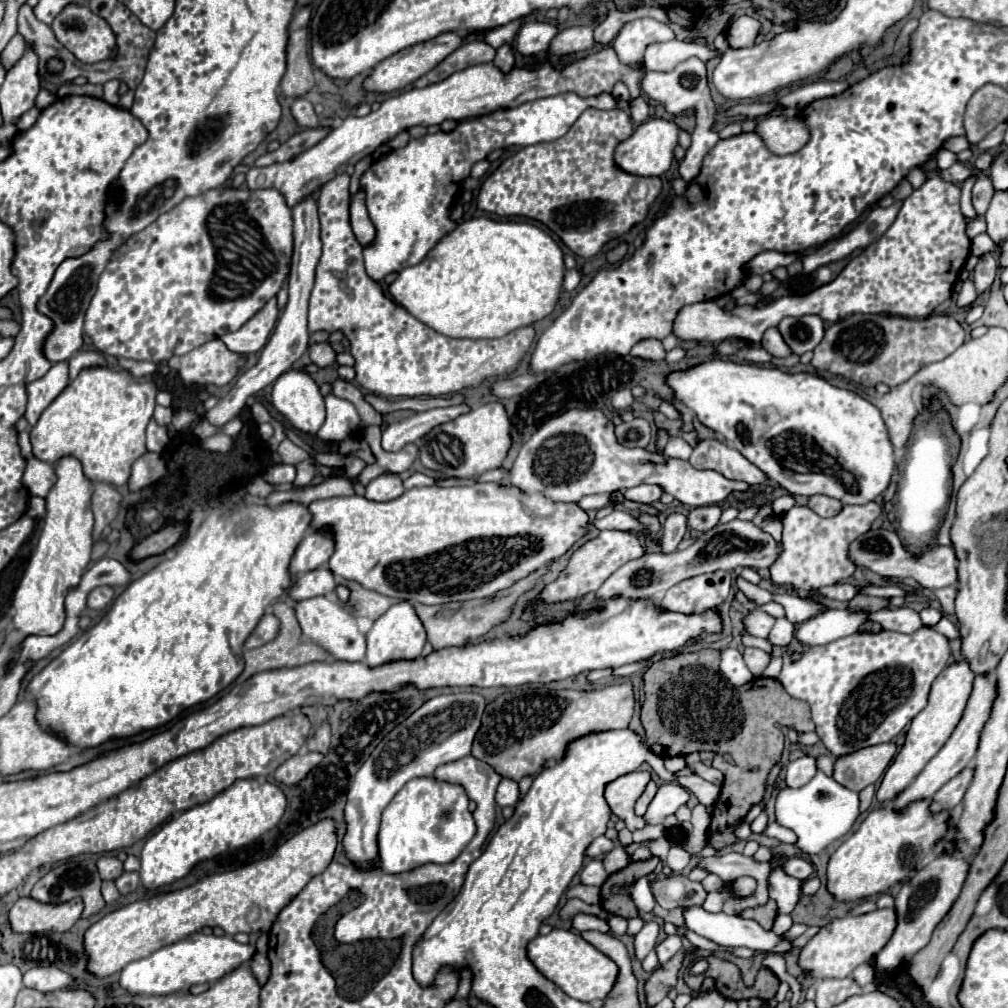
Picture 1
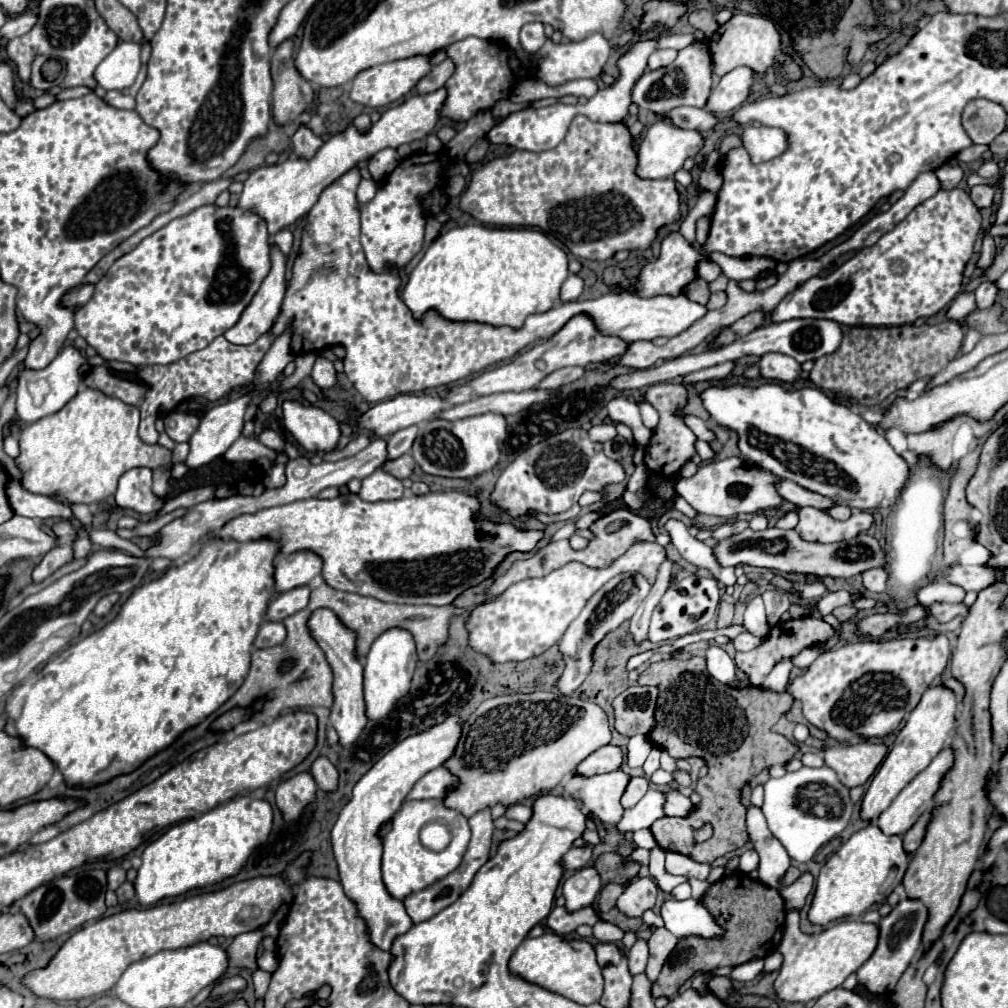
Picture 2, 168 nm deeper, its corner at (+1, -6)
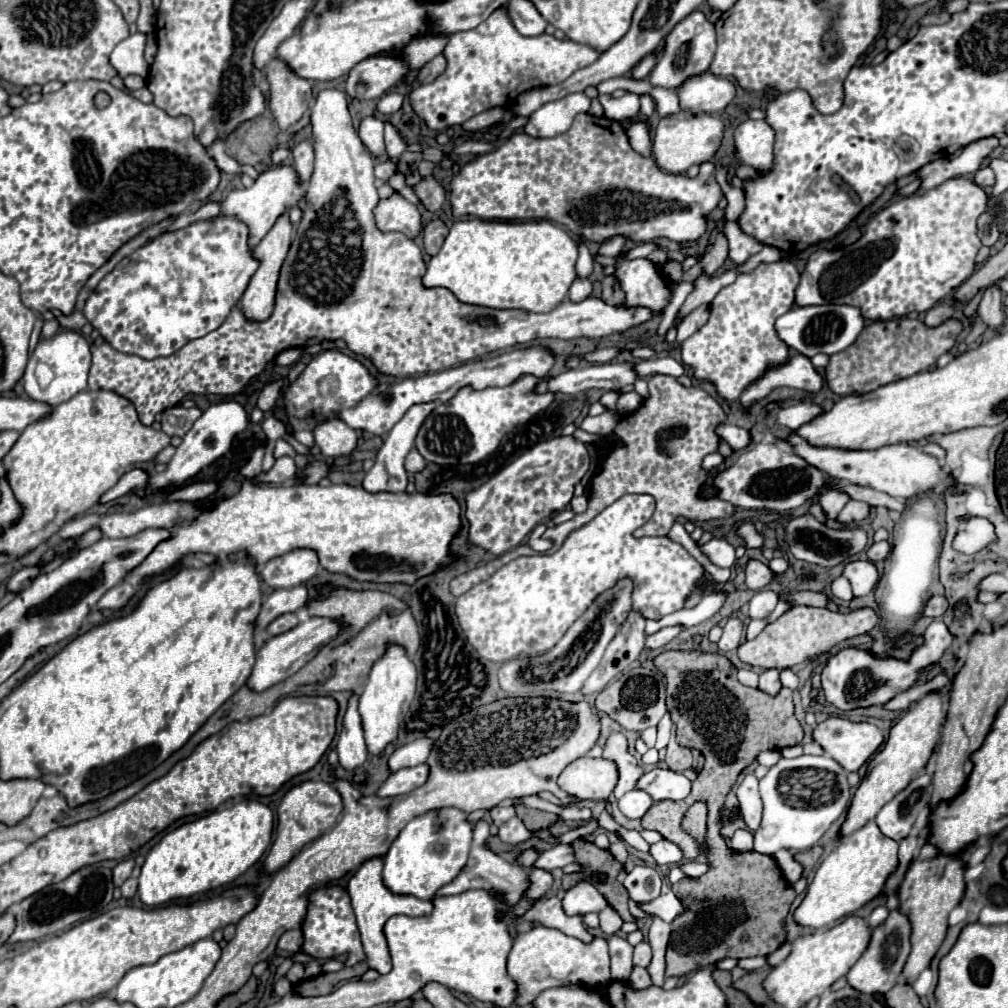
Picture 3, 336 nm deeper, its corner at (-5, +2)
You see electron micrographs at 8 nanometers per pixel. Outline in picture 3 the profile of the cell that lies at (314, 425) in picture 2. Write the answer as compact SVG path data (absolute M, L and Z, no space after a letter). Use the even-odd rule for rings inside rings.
M338 416L326 418L318 422L312 430L316 446L322 450L324 456L328 458L338 458L338 456L348 456L356 448L356 432Z

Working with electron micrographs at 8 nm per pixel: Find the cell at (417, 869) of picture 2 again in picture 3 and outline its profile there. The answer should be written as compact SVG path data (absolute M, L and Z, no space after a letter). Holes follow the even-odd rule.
M440 808L440 810L430 810L426 814L420 814L416 818L412 818L396 836L396 840L392 842L390 850L384 856L384 884L394 892L394 894L412 894L416 898L422 900L430 900L430 896L434 896L434 892L448 884L466 864L468 860L468 852L470 852L470 844L472 844L472 822L468 820L468 814L458 810L458 808ZM436 820L442 820L444 826L440 830L434 828Z

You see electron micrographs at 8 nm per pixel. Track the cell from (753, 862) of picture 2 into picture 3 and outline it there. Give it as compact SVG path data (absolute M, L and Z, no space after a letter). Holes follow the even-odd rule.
M830 756L782 758L776 766L772 766L760 780L764 814L762 828L754 832L754 852L772 856L782 848L790 852L810 850L830 824L850 808L852 792L846 774L848 772ZM790 802L798 802L798 806L792 806Z

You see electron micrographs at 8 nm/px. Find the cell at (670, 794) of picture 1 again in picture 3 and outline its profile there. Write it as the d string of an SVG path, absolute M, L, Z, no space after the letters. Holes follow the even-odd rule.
M640 788L626 792L618 800L618 808L626 818L642 818L650 810L652 804L654 804L654 798Z

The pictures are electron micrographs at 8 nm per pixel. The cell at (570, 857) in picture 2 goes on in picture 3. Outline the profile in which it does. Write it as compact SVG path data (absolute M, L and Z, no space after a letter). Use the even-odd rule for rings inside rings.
M558 844L550 850L544 850L538 858L538 868L546 868L546 870L554 870L554 868L564 868L566 864L576 862L574 856L574 848L570 844Z

